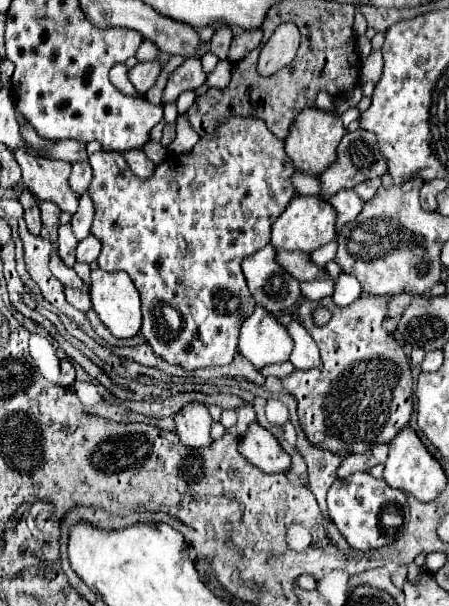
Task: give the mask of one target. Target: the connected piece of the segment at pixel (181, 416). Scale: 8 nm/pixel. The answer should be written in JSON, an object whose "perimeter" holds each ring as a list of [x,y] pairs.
{"perimeter":[[[200,402],[186,404],[174,416],[174,420],[176,420],[176,434],[180,436],[180,440],[186,446],[204,448],[204,446],[212,444],[212,436],[210,436],[212,418],[204,404],[200,404]]]}

